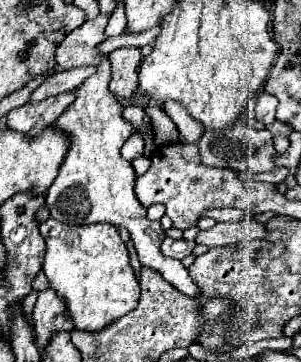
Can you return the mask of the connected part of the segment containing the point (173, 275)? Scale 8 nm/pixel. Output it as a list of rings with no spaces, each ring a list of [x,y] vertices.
[[[96,16],[94,20],[86,20],[82,26],[72,30],[64,38],[64,42],[56,50],[56,62],[58,66],[64,66],[64,70],[70,70],[74,66],[84,64],[96,64],[98,72],[90,76],[78,90],[76,100],[66,108],[66,112],[54,122],[60,130],[66,130],[72,138],[72,146],[60,166],[58,178],[48,188],[46,204],[50,208],[50,216],[72,226],[80,224],[98,224],[108,222],[112,226],[122,226],[130,232],[134,248],[138,250],[140,264],[146,268],[152,268],[162,274],[166,282],[170,282],[178,292],[182,292],[188,298],[204,298],[198,286],[194,286],[188,270],[182,266],[180,260],[166,258],[160,254],[160,242],[164,240],[164,232],[160,228],[160,222],[150,222],[146,218],[146,208],[138,202],[134,192],[136,172],[120,156],[122,144],[132,134],[132,124],[128,124],[122,118],[122,106],[118,104],[116,96],[108,90],[108,82],[112,76],[112,66],[104,54],[96,50],[96,44],[100,44],[104,38],[104,28],[110,16]]]

